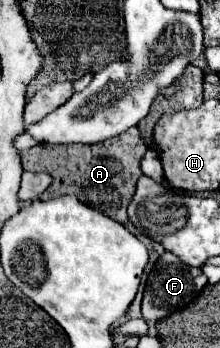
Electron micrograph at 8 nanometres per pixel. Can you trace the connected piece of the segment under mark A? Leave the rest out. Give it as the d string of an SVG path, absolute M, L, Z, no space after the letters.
M137 128L127 130L125 134L113 136L105 142L99 142L93 146L83 146L83 156L81 154L73 156L73 148L69 148L67 152L59 152L59 154L67 154L67 156L49 156L49 152L45 152L45 146L41 146L41 144L33 146L33 148L21 152L23 168L25 168L25 152L29 152L27 154L29 166L33 166L33 162L35 162L35 170L49 172L53 176L53 182L45 190L41 200L63 196L63 194L75 194L81 202L85 202L91 208L97 208L105 216L109 216L121 224L127 222L127 206L135 194L137 178L143 174L139 168L139 162L141 162L143 154L147 152L147 146L139 138Z

